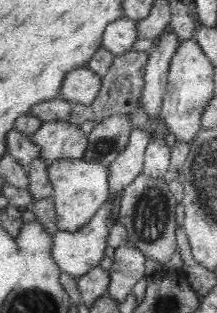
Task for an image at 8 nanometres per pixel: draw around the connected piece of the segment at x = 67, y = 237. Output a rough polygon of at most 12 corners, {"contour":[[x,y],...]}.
{"contour":[[124,188],[78,231],[57,231],[51,257],[78,278],[99,267]]}

